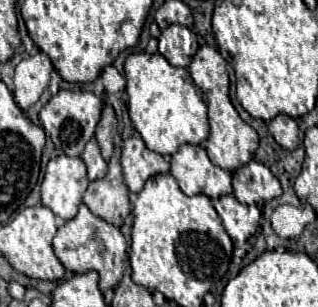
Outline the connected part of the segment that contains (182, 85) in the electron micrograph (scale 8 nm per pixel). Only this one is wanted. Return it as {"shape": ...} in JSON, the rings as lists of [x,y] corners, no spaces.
{"shape":[[[133,53],[125,59],[125,79],[131,123],[151,151],[173,155],[185,143],[201,145],[207,139],[207,105],[187,69],[169,65],[159,53]]]}

